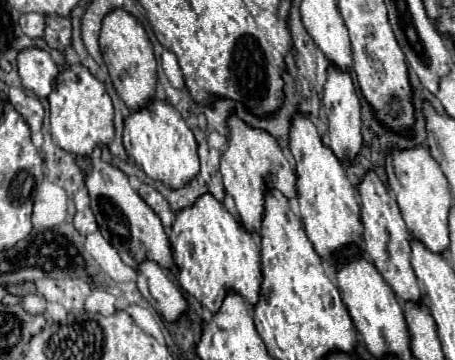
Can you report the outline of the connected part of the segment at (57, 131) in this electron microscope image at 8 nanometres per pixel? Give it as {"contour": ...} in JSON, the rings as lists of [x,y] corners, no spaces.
{"contour":[[[82,63],[68,65],[58,73],[50,103],[52,141],[68,153],[90,155],[96,145],[110,145],[114,139],[114,109],[102,81],[98,81]]]}

